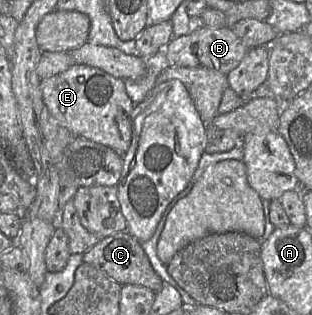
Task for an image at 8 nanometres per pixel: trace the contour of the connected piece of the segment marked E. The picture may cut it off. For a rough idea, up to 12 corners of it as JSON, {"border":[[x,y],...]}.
{"border":[[74,64],[40,80],[50,115],[124,155],[135,103],[123,79]]}

